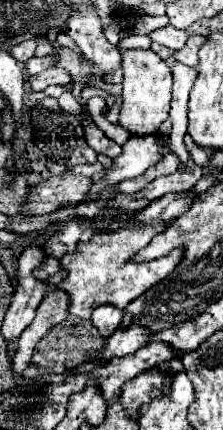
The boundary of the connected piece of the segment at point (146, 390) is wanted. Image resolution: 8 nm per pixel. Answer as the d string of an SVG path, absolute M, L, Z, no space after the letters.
M151 368L143 374L139 374L139 378L133 378L131 382L127 382L121 388L121 400L123 406L127 406L127 410L135 410L139 412L139 406L151 402L151 398L155 398L155 394L159 394L159 382L163 382L163 378L167 378L167 374L173 374L171 370L161 370L161 368Z

